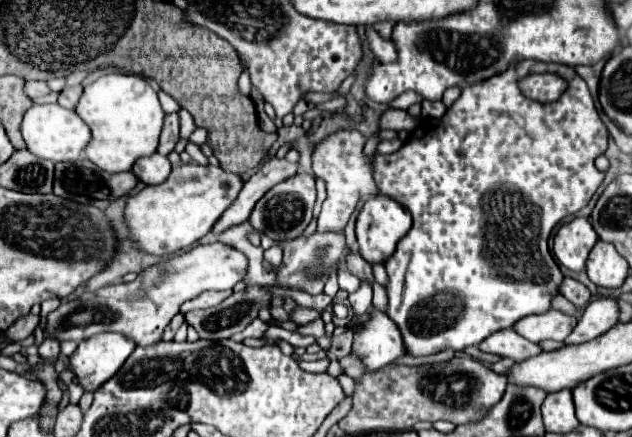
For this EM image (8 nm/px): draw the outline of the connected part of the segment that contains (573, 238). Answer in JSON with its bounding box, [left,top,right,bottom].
[554,217,598,271]

